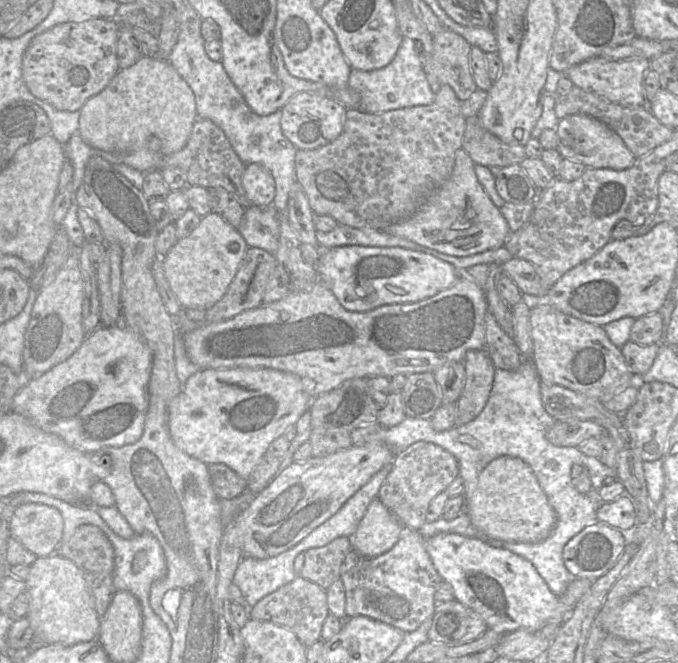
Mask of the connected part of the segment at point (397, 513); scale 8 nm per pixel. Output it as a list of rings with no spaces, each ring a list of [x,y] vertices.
[[[418,441],[396,455],[392,469],[380,487],[377,498],[403,524],[418,531],[427,521],[431,501],[459,477],[459,464],[447,450],[433,443]]]

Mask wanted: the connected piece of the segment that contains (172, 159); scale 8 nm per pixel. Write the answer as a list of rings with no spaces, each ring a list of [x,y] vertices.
[[[197,117],[186,145],[162,159],[162,169],[178,167],[186,175],[188,185],[224,188],[234,195],[244,208],[253,206],[242,185],[245,164],[235,153],[223,130],[209,119]]]

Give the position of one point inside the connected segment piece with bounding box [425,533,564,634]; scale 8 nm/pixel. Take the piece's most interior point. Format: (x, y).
(506, 590)

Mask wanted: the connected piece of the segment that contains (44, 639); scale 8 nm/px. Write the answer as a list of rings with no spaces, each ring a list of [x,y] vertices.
[[[55,553],[37,558],[26,580],[30,598],[28,618],[33,638],[44,645],[71,646],[98,639],[100,617],[80,569],[69,559]]]

